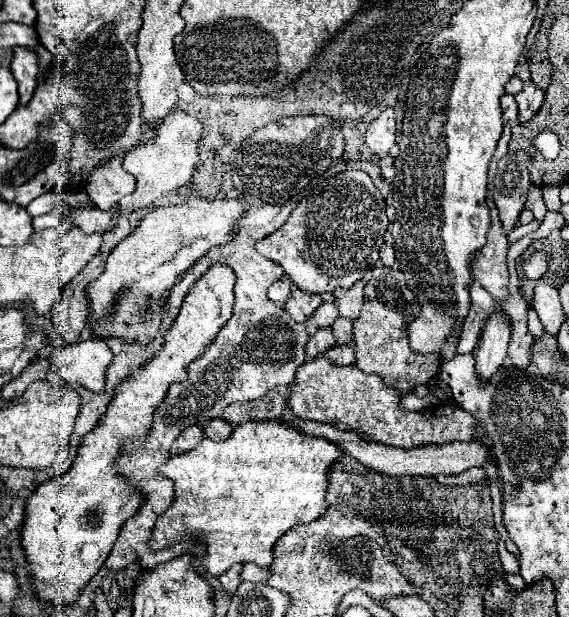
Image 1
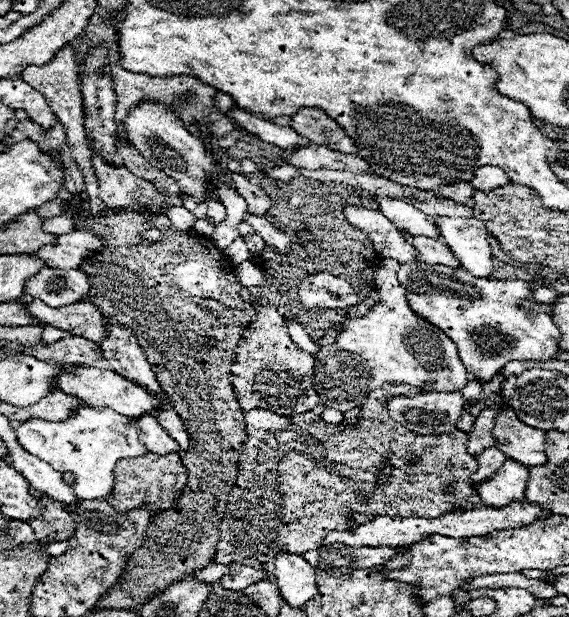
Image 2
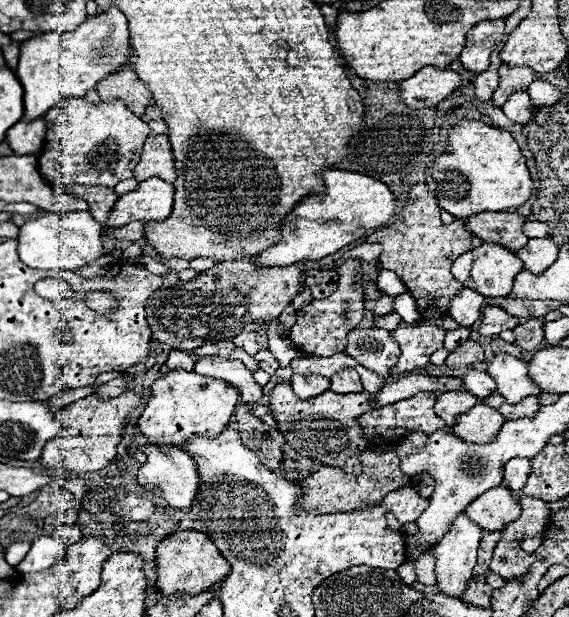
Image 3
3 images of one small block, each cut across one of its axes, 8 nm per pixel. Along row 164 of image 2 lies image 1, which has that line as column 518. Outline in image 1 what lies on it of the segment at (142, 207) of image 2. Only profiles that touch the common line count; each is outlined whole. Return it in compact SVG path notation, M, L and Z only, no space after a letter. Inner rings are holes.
M528 80L528 82L524 82L524 88L514 98L516 98L516 104L518 104L518 120L524 124L524 122L530 122L532 116L540 110L542 100L544 100L544 92L538 90Z

